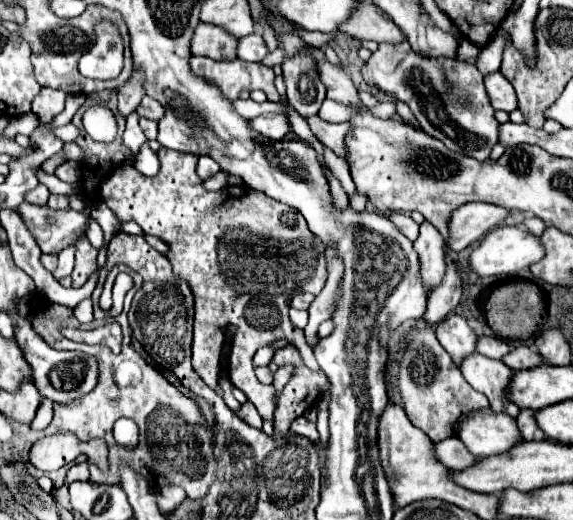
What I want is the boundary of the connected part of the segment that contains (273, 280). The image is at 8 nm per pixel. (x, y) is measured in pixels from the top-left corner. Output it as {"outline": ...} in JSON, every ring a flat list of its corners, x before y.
{"outline":[[161,148,159,152,159,162,161,170,155,178,143,176,139,170,133,166,125,168,115,168,107,180,101,182,101,200,117,214,119,220,133,220,137,222,145,234,157,236,163,242,169,244,171,250,171,266,173,274,181,280,185,280,193,292,195,300,195,318,193,318,193,368,195,372,203,378,207,386,211,386,219,396,223,396,221,386,217,386,219,378,219,364,221,364,221,350,225,342,225,328,227,318,229,322,237,328,233,340,231,340,231,350,229,350,229,378,233,386,237,386,245,396,255,404,259,414,267,420,273,420,273,386,263,386,255,376,253,376,253,356,255,352,273,342,273,340,289,340,293,344,305,366,311,370,319,370,319,364,313,356,313,350,305,344,303,330,295,328,289,320,289,302,295,294,301,292,303,282,313,282,315,276,315,294,319,294,327,282,327,262,325,262,325,248,321,246,321,240,317,240,311,230,307,228,307,222,297,210,291,206,285,206,267,194,261,194,257,190,249,190,247,186,241,188,231,188,225,186,219,192,207,192,201,184,201,178,197,178,197,163,199,156,191,152,179,152,179,150,169,150]]}

